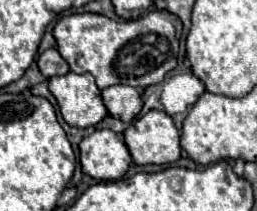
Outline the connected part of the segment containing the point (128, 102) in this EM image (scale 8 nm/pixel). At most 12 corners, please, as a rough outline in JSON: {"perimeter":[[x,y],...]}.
{"perimeter":[[115,84],[103,90],[113,118],[133,122],[143,108],[137,88]]}

